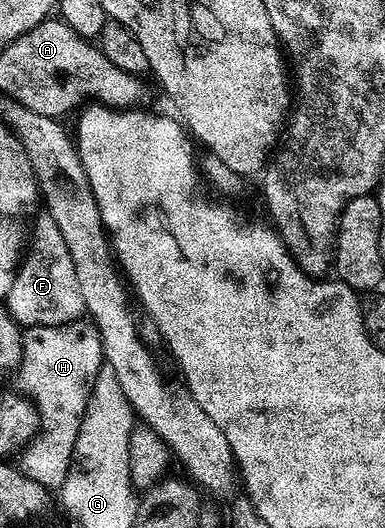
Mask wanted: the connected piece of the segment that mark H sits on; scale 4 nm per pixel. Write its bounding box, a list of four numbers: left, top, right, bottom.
[19,322,102,490]

